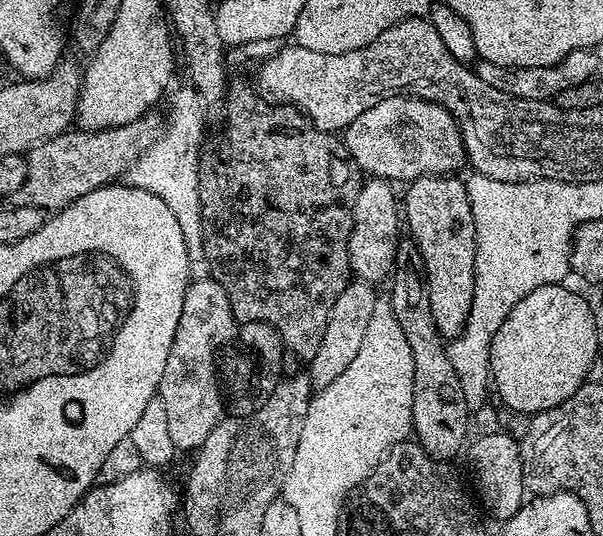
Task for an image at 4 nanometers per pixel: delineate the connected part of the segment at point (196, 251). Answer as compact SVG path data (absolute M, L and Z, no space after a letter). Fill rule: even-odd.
M186 87L176 90L175 97L171 100L171 120L169 116L169 123L160 132L158 140L153 142L153 146L149 146L149 150L145 150L145 154L141 154L129 165L125 173L125 180L132 188L149 190L149 194L157 194L161 198L161 202L165 202L165 206L169 206L169 210L173 210L173 214L177 217L177 222L181 222L181 230L185 234L185 246L187 252L191 255L191 271L195 274L203 274L207 272L207 259L205 258L205 246L203 245L203 211L199 209L199 154L205 144L205 141L203 141L203 112L205 112L205 108L204 105L199 103L199 96L196 94L194 87Z

